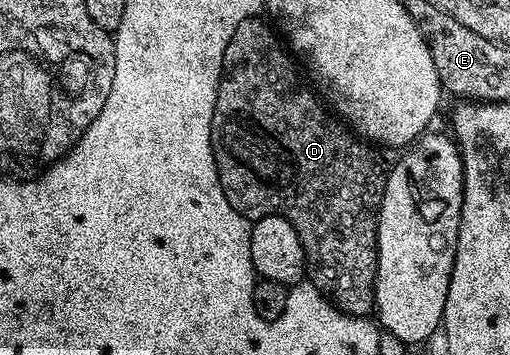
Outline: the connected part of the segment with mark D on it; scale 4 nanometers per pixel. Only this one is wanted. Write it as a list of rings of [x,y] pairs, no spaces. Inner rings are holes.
[[[261,16],[239,24],[221,65],[221,82],[217,85],[221,110],[249,114],[261,130],[281,130],[285,126],[285,213],[282,216],[293,225],[303,244],[308,281],[344,314],[364,318],[375,310],[377,207],[379,192],[385,189],[381,158],[368,141],[342,125],[326,109],[322,99],[301,83],[276,33]]]

